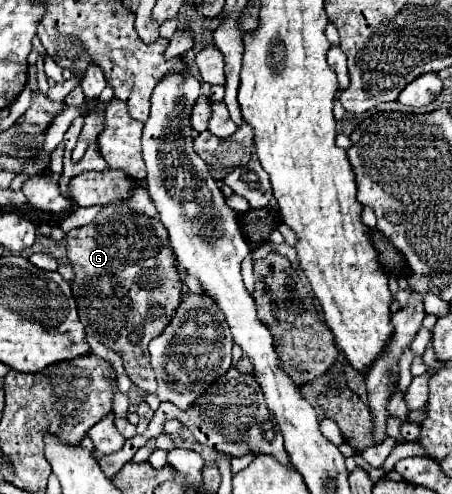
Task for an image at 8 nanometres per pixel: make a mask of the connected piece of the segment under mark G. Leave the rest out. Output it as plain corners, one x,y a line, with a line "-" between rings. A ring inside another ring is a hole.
105,206
97,218
81,228
73,228
67,234
67,256
75,270
73,296
79,308
79,320
87,334
93,334
107,348
117,352
125,364
131,382
145,390
155,392
157,380
149,364
149,342
157,338
171,322
175,310
181,304
181,284
175,272
175,256
167,240
167,230
159,220
147,220
127,208

